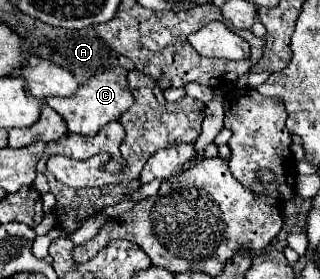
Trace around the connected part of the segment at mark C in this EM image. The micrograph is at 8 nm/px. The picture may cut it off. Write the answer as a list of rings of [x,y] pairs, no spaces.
[[[112,67],[108,71],[96,73],[88,79],[88,83],[80,85],[78,93],[72,97],[48,97],[46,103],[58,111],[62,115],[62,119],[68,125],[70,133],[78,133],[78,135],[96,135],[106,123],[110,121],[118,121],[120,115],[132,105],[132,93],[128,89],[128,81],[126,81],[126,69],[122,67]]]

